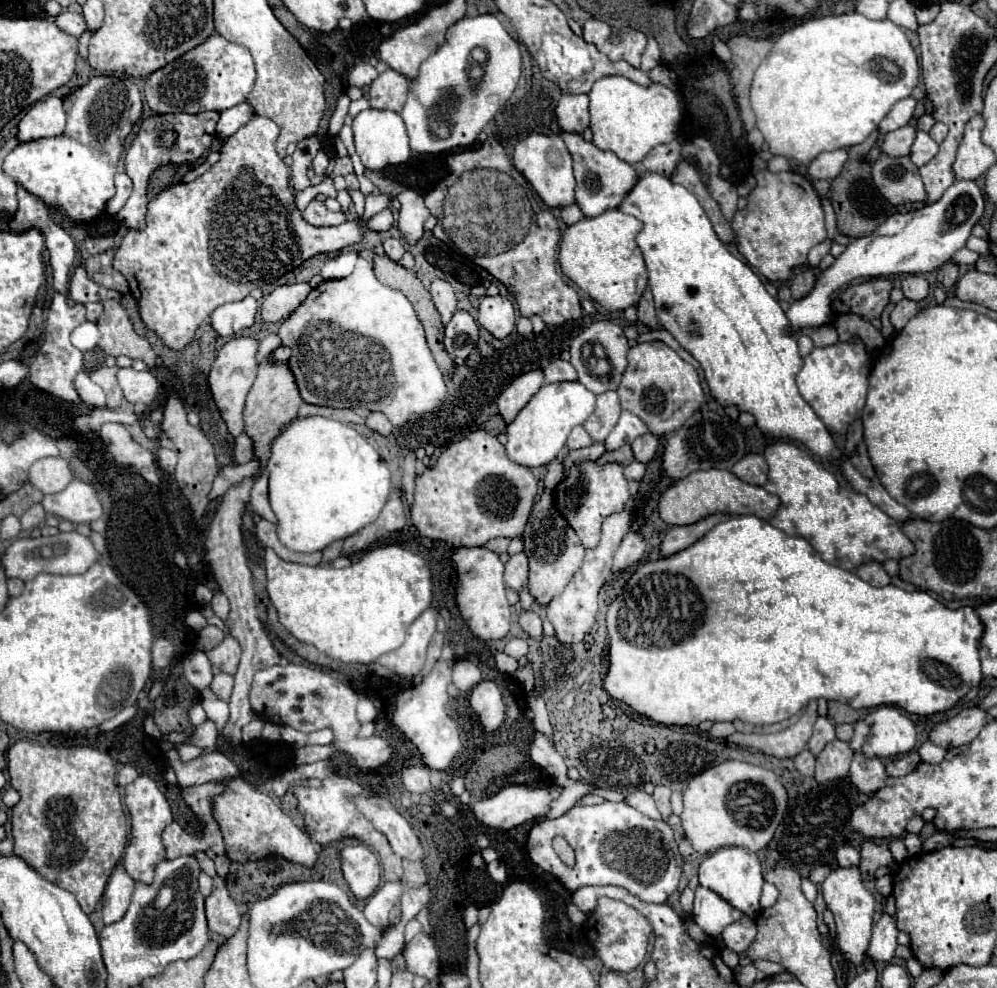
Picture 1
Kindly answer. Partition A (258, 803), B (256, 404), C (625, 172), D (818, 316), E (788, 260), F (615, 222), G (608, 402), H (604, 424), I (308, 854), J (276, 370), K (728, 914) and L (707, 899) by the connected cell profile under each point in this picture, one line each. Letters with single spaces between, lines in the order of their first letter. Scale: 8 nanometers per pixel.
A I
B J
C
D
E
F
G H
K L

